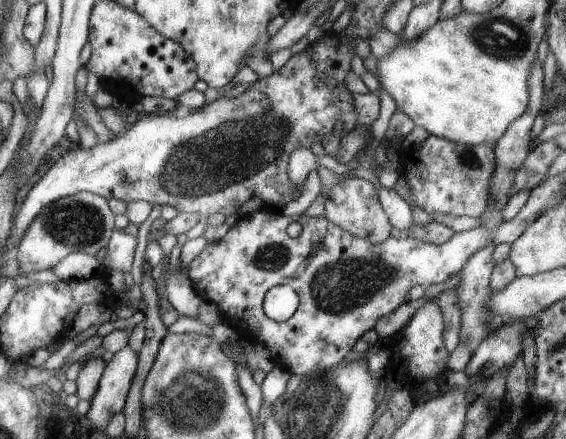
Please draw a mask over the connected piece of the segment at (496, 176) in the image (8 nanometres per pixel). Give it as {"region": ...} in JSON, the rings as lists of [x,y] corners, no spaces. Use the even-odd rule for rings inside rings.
{"region":[[[538,60],[533,62],[533,67],[529,70],[529,82],[528,107],[525,108],[525,111],[517,119],[514,119],[513,122],[509,124],[508,130],[506,130],[505,134],[501,136],[500,140],[496,142],[493,148],[495,165],[490,175],[489,187],[487,188],[489,197],[487,198],[483,213],[477,216],[479,227],[483,229],[496,228],[503,221],[500,212],[502,212],[504,206],[506,206],[506,202],[508,202],[509,190],[511,189],[515,172],[522,162],[524,162],[527,152],[532,145],[532,142],[529,141],[528,134],[532,122],[534,122],[536,114],[538,114],[542,98],[542,68],[540,68],[540,62]]]}

